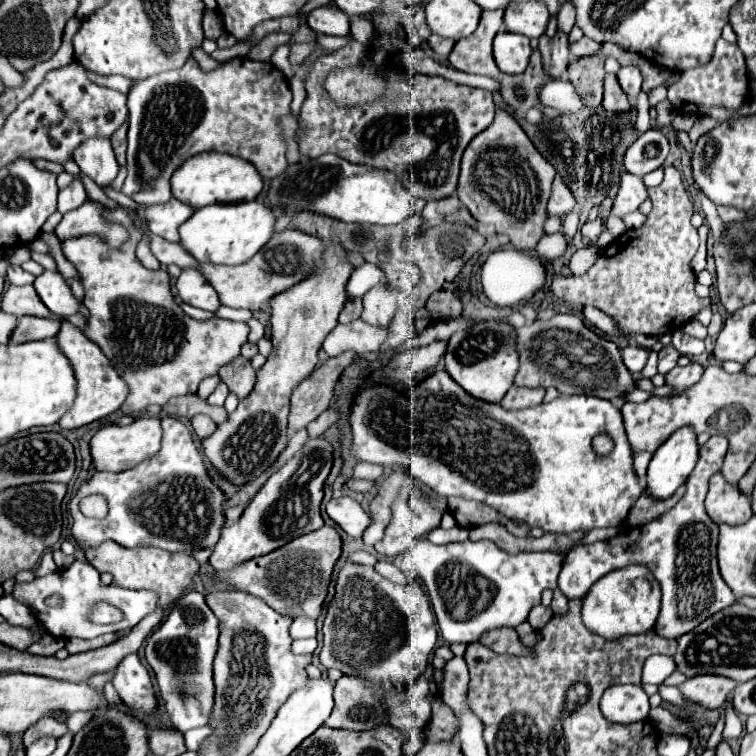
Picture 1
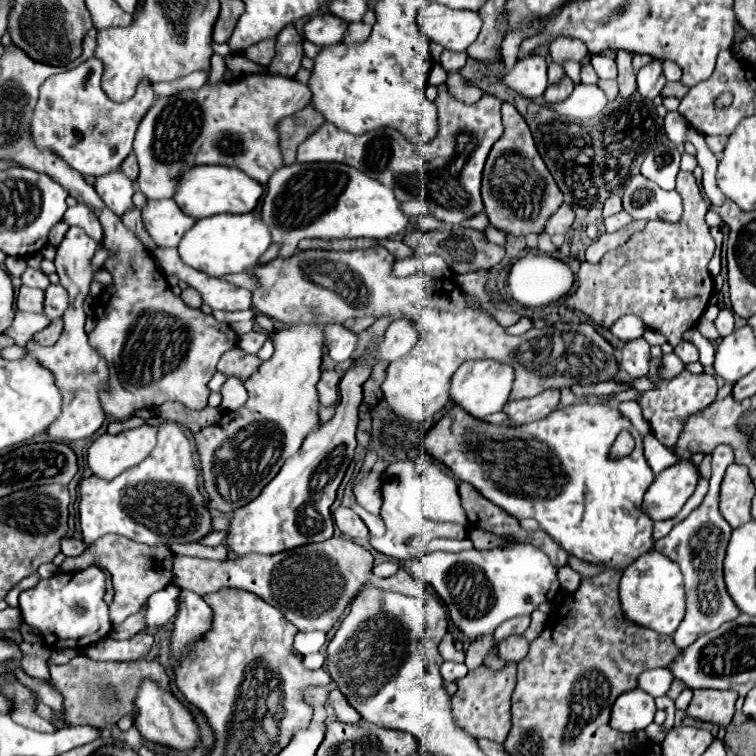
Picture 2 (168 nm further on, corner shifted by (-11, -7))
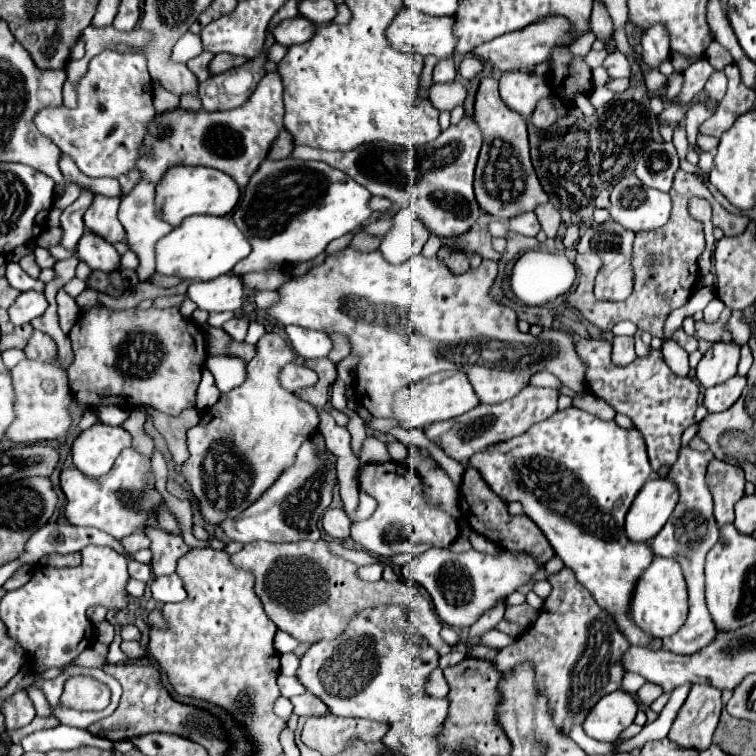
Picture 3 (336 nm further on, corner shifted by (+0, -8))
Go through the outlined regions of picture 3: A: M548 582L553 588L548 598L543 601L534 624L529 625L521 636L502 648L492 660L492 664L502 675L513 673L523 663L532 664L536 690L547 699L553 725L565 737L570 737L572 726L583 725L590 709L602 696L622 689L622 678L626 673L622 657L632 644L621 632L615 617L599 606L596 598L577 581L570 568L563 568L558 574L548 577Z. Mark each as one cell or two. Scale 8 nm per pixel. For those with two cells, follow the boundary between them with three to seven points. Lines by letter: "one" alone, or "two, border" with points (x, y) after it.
A: one

